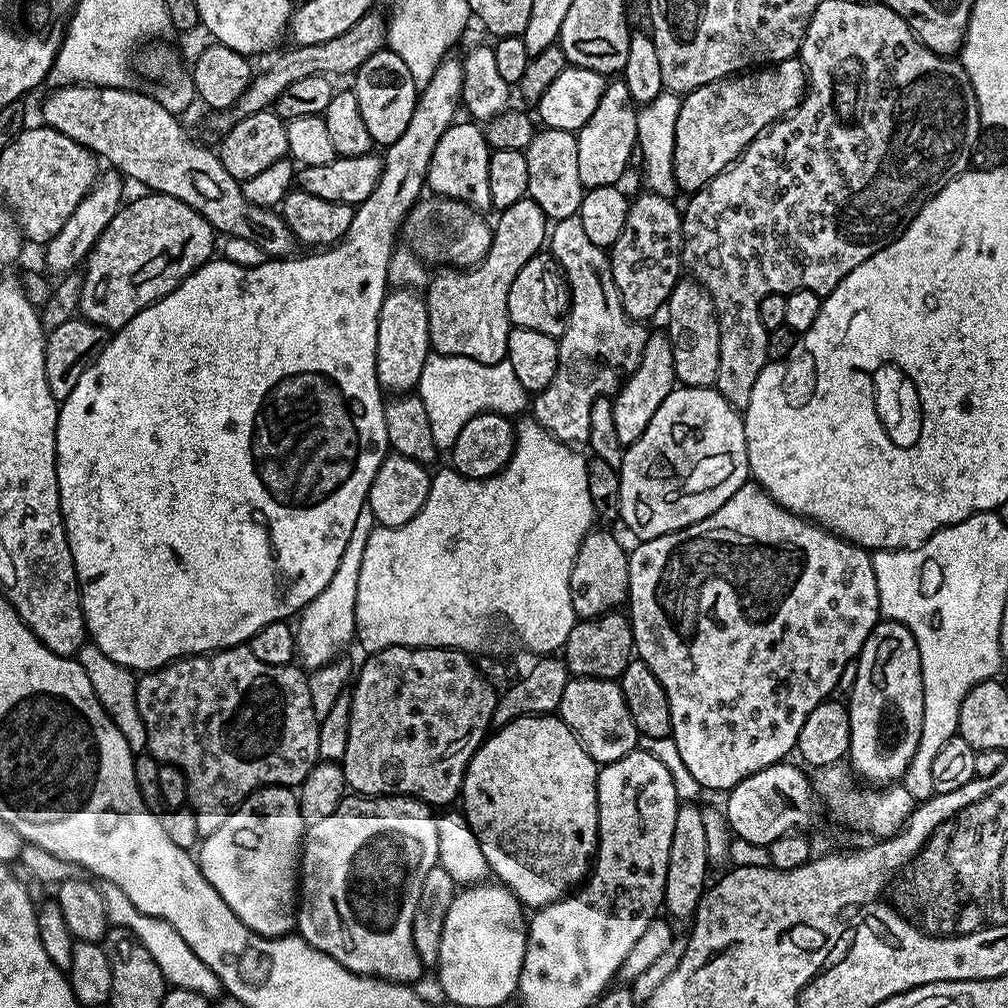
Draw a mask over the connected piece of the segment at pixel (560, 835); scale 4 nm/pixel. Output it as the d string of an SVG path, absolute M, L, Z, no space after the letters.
M549 714L547 716L523 716L517 720L511 720L504 728L497 728L485 739L472 756L468 763L468 769L464 775L464 787L462 789L462 811L468 820L470 830L478 838L478 846L482 846L482 854L486 854L486 862L491 875L499 883L520 899L521 904L529 909L545 908L547 904L553 904L560 899L573 886L579 885L587 877L590 865L596 854L596 843L598 842L598 798L596 797L596 774L598 765L586 754L582 742L572 733L559 715Z

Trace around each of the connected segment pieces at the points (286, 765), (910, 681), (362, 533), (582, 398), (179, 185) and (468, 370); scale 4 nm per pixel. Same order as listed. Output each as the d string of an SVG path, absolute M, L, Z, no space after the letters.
M246 646L222 648L219 652L205 652L203 656L185 656L183 660L173 660L166 667L157 668L155 672L145 672L136 681L136 701L138 702L138 712L146 726L147 755L165 764L173 764L175 768L182 770L188 783L188 804L198 818L198 834L202 838L214 834L214 830L218 830L218 826L222 826L222 822L226 822L232 809L238 808L246 797L251 796L259 788L303 784L310 774L310 770L315 768L320 760L320 720L316 718L314 706L311 705L310 686L305 669L295 663L270 666L270 662L258 662L258 658L254 658L254 654Z
M881 619L866 638L854 672L855 668L853 694L846 700L850 714L847 759L851 771L864 775L869 785L891 785L903 777L918 750L918 738L922 738L924 683L914 634L905 624Z
M366 506L358 514L358 522L354 522L354 530L350 534L350 542L346 542L346 550L342 550L342 558L338 562L338 570L334 570L334 578L314 598L304 607L304 611L299 613L298 621L294 631L296 634L296 650L301 663L310 670L317 670L323 666L337 661L348 648L348 643L353 643L356 634L356 599L358 598L358 570L362 570L362 554L366 554L366 542L370 538L373 527L376 524L374 514Z
M574 215L570 218L562 218L551 225L550 254L556 261L558 261L558 263L560 263L560 269L564 272L568 281L568 290L572 293L572 306L568 309L568 325L566 326L566 330L558 337L560 353L558 354L558 370L556 371L556 376L550 382L550 386L546 386L546 390L535 393L534 399L530 404L530 416L537 424L542 425L542 427L546 429L555 440L561 440L562 443L569 446L580 446L580 443L583 445L588 439L588 431L590 430L590 410L592 405L594 405L594 402L600 396L611 397L613 394L619 392L620 387L622 387L624 382L630 378L630 374L634 374L634 370L642 358L642 350L646 346L650 332L649 329L644 329L647 327L645 327L643 323L629 320L628 315L624 313L624 307L622 306L620 295L616 289L616 283L612 277L612 265L610 263L609 253L603 248L594 246L594 242L590 242L590 238L586 235L586 229L582 226L579 215Z
M68 84L55 87L42 106L43 123L66 134L83 148L90 149L101 161L109 160L112 163L109 165L129 181L137 180L138 183L148 187L145 189L186 202L186 206L198 210L198 214L202 214L202 218L206 218L206 222L210 222L210 226L217 233L225 237L237 236L254 242L268 258L291 257L297 251L295 248L298 248L298 241L286 226L284 217L279 211L263 208L247 200L240 189L241 181L235 180L230 170L222 166L219 155L213 149L211 152L210 149L195 144L188 137L189 131L178 119L177 113L166 110L166 106L162 106L155 95L148 93L147 96L144 92L132 91L131 87L95 88L93 84Z
M429 355L426 366L422 366L418 395L422 406L426 406L432 443L440 450L451 449L458 430L462 430L470 418L483 412L499 412L501 416L516 418L530 404L529 392L518 382L518 374L514 374L514 366L510 366L506 358L496 364L483 364L474 358Z

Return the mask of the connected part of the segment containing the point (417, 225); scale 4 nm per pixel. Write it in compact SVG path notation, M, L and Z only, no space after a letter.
M429 195L416 201L408 215L404 217L402 231L407 247L411 248L429 266L451 266L467 270L479 264L490 250L491 223L483 220L481 213L471 204L462 200L451 200L448 196Z

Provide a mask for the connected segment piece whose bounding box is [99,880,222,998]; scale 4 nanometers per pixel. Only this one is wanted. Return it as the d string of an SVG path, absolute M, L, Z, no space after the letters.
M100 880L99 885L102 898L106 902L109 925L133 932L137 942L150 950L150 958L158 962L158 970L162 970L165 981L171 987L198 990L198 994L209 998L221 995L218 974L214 974L214 970L210 970L210 966L206 966L206 962L202 962L202 958L198 958L198 954L190 950L186 938L182 938L182 934L178 934L178 930L174 930L170 922L142 914L142 910L138 910L138 906L134 906L134 902L130 902L130 898L126 898L126 894L114 882Z

